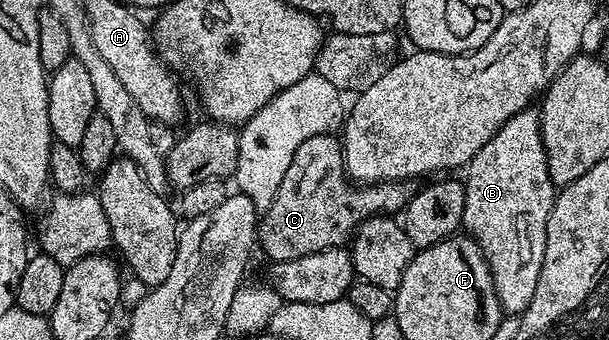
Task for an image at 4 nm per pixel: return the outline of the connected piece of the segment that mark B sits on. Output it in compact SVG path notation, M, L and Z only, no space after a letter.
M527 108L512 116L472 156L465 167L464 220L465 233L477 242L490 265L496 296L503 311L520 316L536 296L536 280L544 264L544 244L548 216L554 207L556 187L550 179L539 111Z

